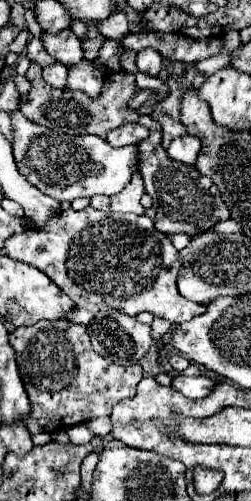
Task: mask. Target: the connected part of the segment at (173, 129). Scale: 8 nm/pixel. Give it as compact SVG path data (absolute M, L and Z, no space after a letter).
M154 112L152 118L162 126L162 146L168 148L170 142L174 138L180 138L180 136L186 136L186 128L182 122L176 122L172 120L168 114L162 114L162 112Z

